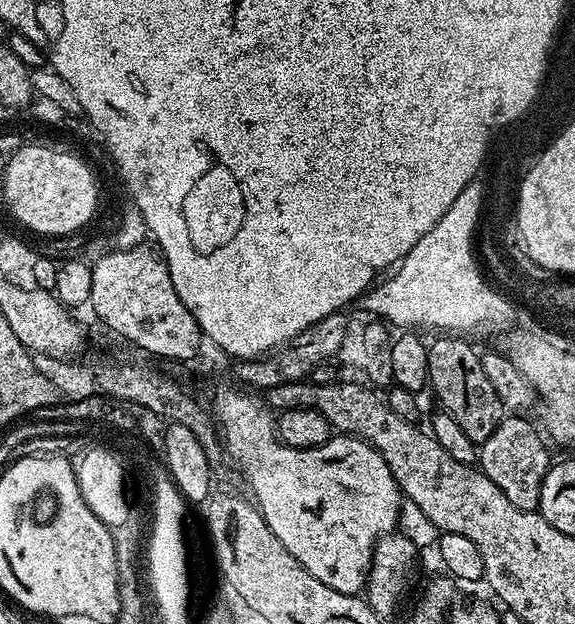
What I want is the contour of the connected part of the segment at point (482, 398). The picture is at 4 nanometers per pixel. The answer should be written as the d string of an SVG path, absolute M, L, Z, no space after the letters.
M444 334L441 340L431 341L428 344L430 358L430 374L428 383L431 391L436 391L440 399L439 407L452 415L454 422L462 426L466 438L473 440L478 446L484 443L490 434L504 419L506 409L504 404L494 394L494 385L486 379L486 370L482 370L480 352L456 334Z

